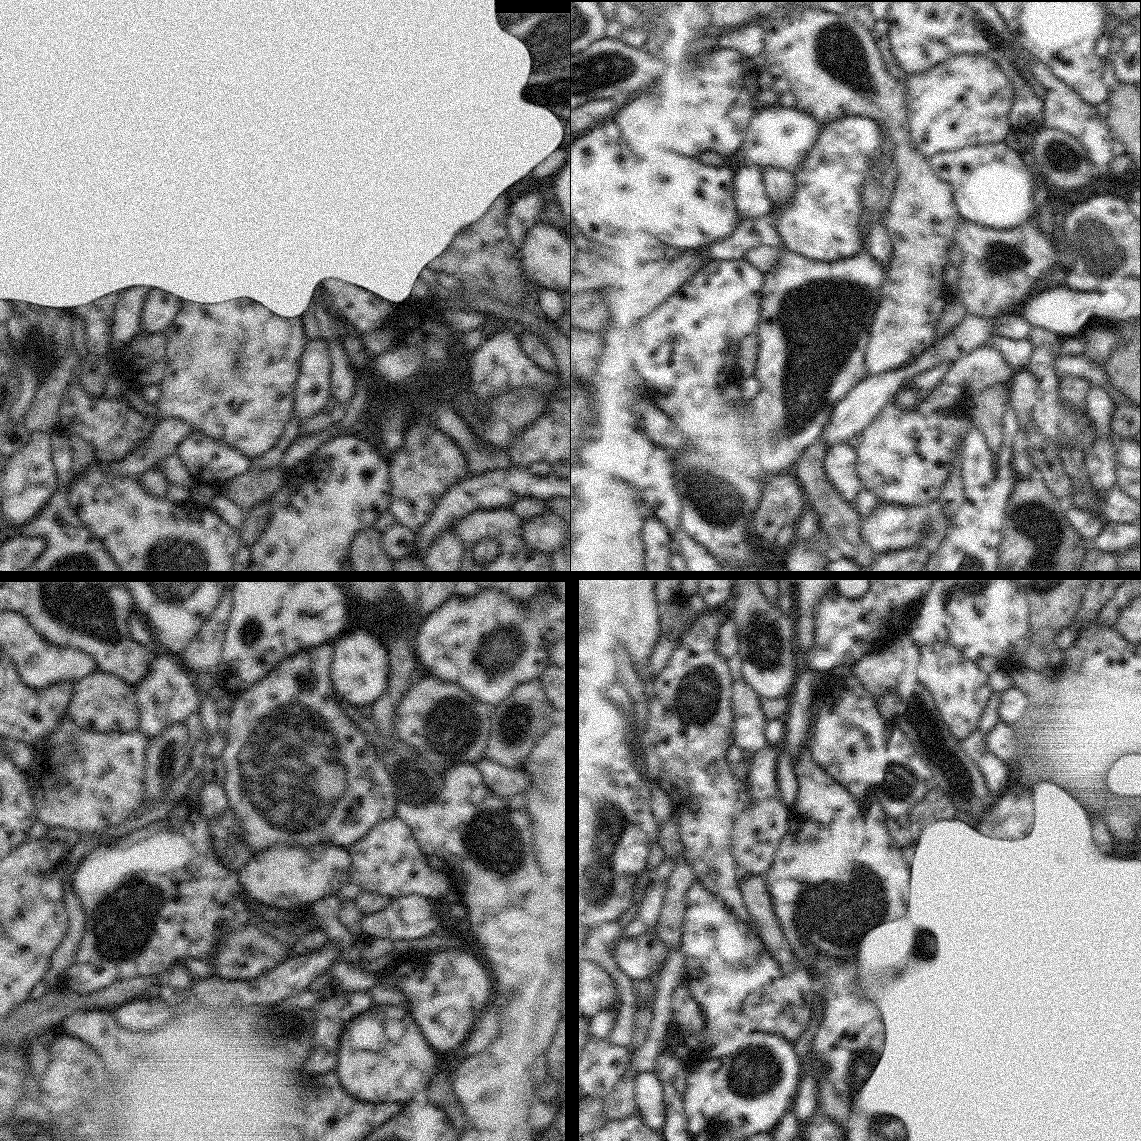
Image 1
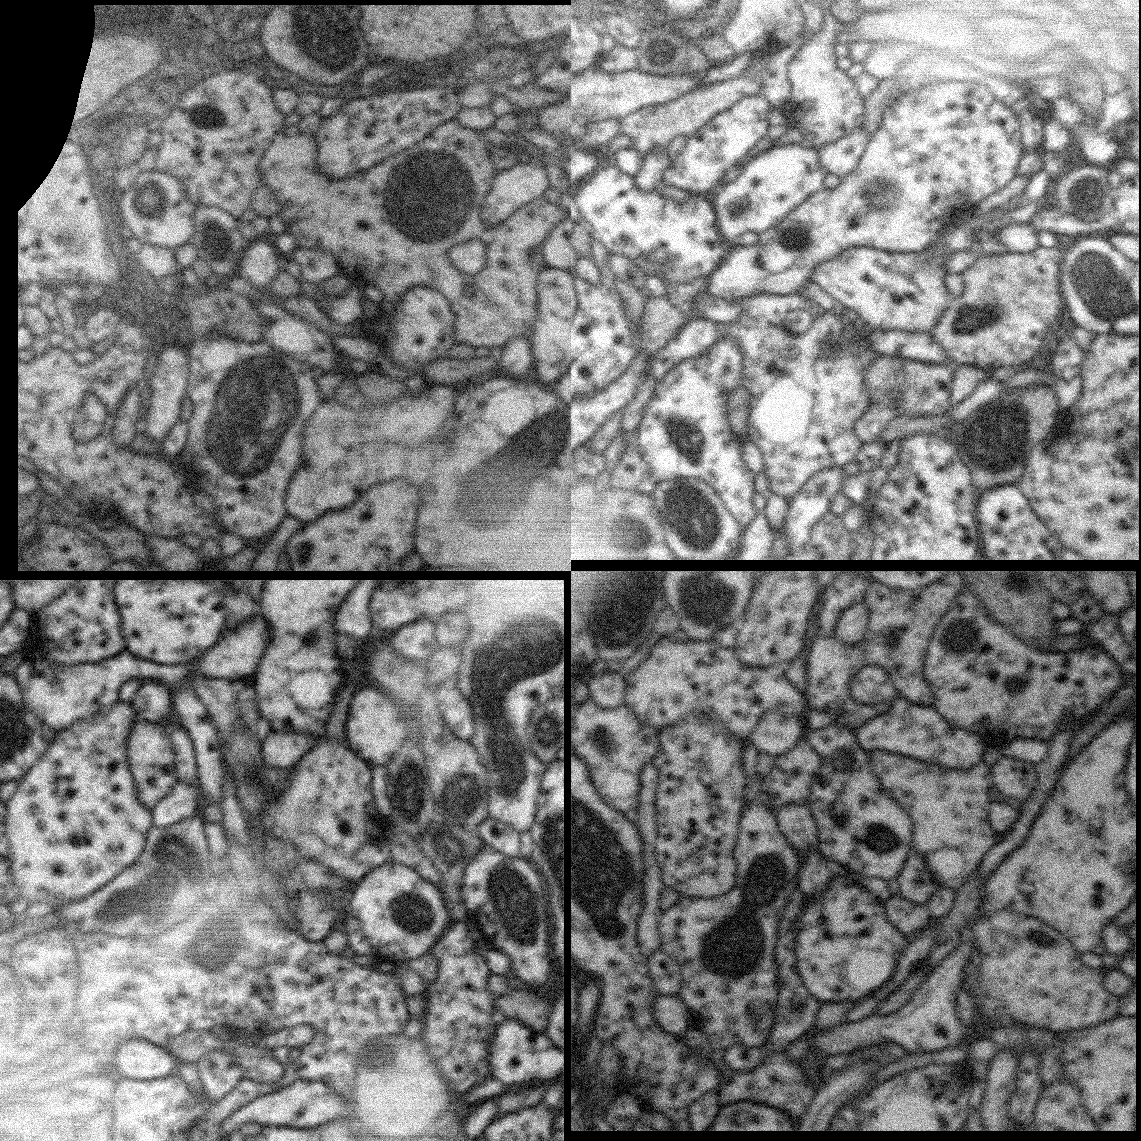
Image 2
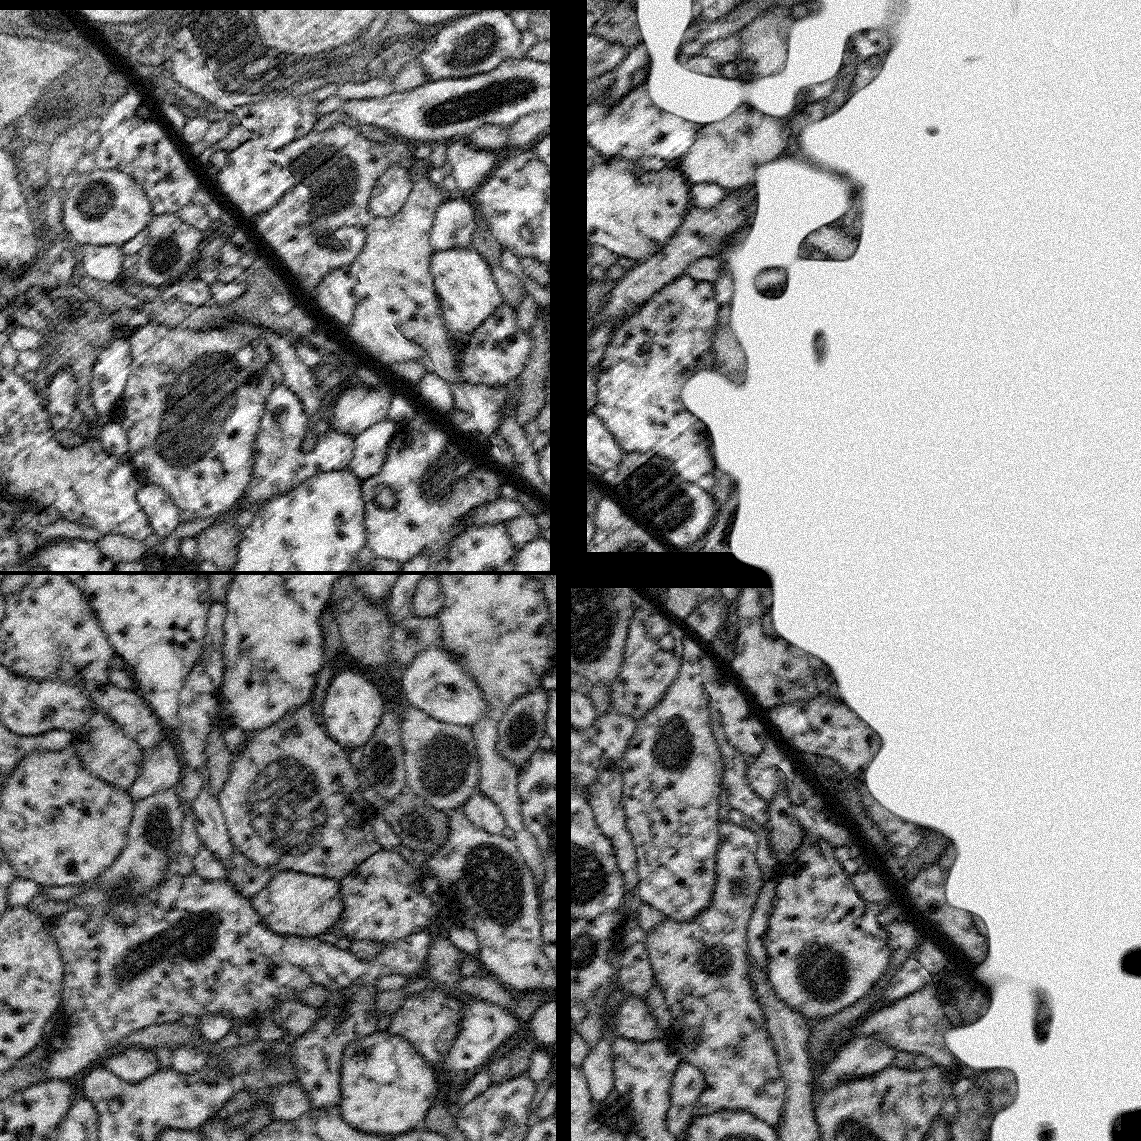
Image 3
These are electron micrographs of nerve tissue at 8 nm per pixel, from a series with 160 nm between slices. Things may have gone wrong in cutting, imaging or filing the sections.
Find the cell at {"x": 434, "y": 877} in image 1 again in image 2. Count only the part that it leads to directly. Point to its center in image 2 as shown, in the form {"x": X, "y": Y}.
{"x": 394, "y": 916}

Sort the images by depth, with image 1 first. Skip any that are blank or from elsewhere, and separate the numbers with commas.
1, 3, 2

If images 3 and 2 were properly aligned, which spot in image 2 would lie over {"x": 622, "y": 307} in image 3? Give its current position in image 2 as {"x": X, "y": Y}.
{"x": 666, "y": 342}

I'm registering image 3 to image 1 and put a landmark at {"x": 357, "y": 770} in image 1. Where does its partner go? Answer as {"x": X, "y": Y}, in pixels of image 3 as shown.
{"x": 353, "y": 805}

